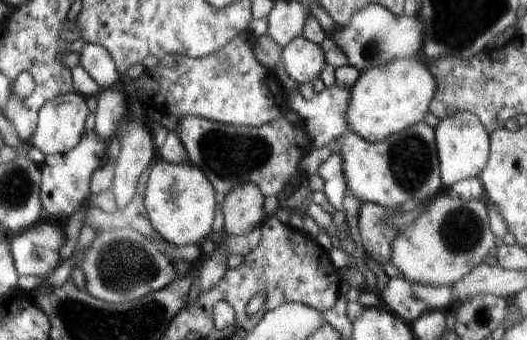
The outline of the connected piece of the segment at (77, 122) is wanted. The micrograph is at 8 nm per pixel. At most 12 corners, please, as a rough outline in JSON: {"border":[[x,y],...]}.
{"border":[[67,92],[39,109],[32,145],[46,156],[79,145],[90,112]]}

